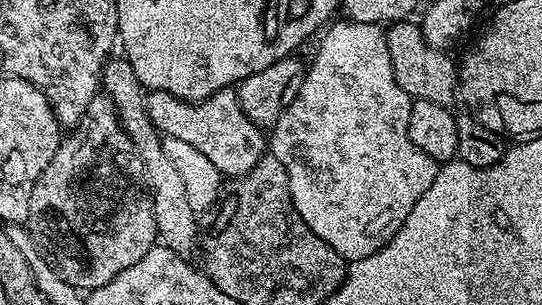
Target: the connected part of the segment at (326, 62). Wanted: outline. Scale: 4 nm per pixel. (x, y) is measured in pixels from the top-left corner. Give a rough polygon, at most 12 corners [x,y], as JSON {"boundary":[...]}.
{"boundary":[[337,19],[270,129],[346,262],[430,190],[385,29]]}

